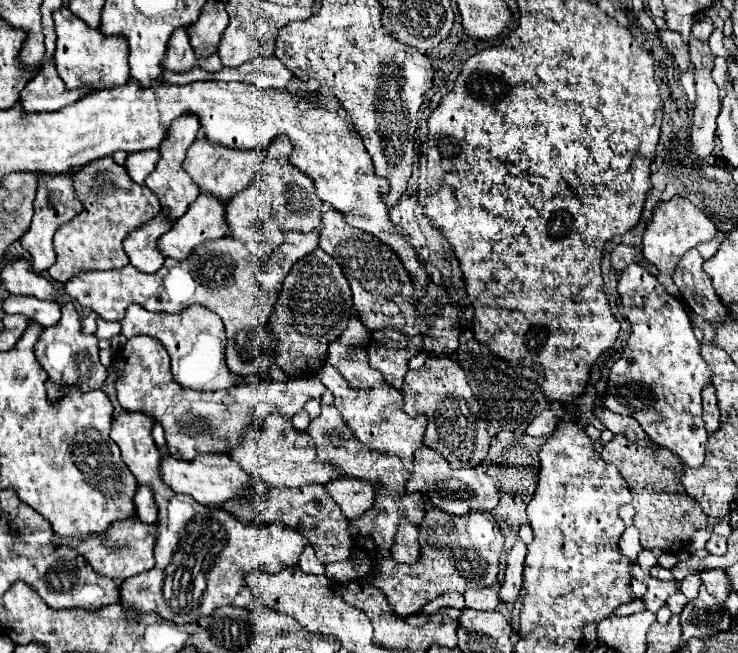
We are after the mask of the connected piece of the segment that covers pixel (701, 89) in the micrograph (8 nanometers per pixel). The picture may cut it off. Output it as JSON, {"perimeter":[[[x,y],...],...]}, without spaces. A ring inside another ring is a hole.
{"perimeter":[[[695,69],[695,109],[693,109],[693,129],[691,129],[691,151],[707,161],[715,149],[717,137],[717,115],[721,111],[719,87],[711,81],[709,69]]]}

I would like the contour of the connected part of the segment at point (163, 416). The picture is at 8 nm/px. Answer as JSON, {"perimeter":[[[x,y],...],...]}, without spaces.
{"perimeter":[[[131,337],[127,341],[127,345],[121,351],[115,353],[113,363],[119,365],[119,369],[121,369],[121,377],[115,383],[119,403],[125,409],[131,409],[131,411],[145,411],[157,423],[161,423],[161,427],[165,429],[169,455],[173,455],[173,457],[177,457],[181,461],[193,461],[201,453],[223,453],[225,455],[231,449],[235,449],[235,445],[239,445],[239,441],[245,439],[243,435],[247,433],[247,429],[251,425],[255,425],[259,429],[259,425],[263,425],[265,417],[275,413],[275,411],[279,411],[283,417],[293,417],[295,413],[303,411],[303,405],[311,397],[321,397],[323,391],[325,391],[325,387],[319,385],[317,377],[293,377],[287,383],[273,383],[273,381],[241,383],[237,387],[223,389],[223,391],[187,389],[187,387],[181,387],[179,383],[175,383],[175,379],[171,377],[167,351],[153,337]]]}

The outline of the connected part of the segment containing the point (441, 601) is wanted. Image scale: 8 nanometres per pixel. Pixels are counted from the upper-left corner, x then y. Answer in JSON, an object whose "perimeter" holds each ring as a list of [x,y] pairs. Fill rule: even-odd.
{"perimeter":[[[448,592],[441,597],[437,597],[433,603],[429,603],[423,611],[425,613],[435,613],[439,611],[441,607],[455,607],[455,609],[463,609],[465,607],[465,601],[463,601],[463,595],[458,592]]]}

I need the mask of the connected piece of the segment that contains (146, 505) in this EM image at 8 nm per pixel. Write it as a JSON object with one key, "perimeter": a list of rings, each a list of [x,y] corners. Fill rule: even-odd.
{"perimeter":[[[139,485],[135,495],[137,519],[143,523],[157,523],[157,505],[153,499],[153,491],[147,485]]]}

